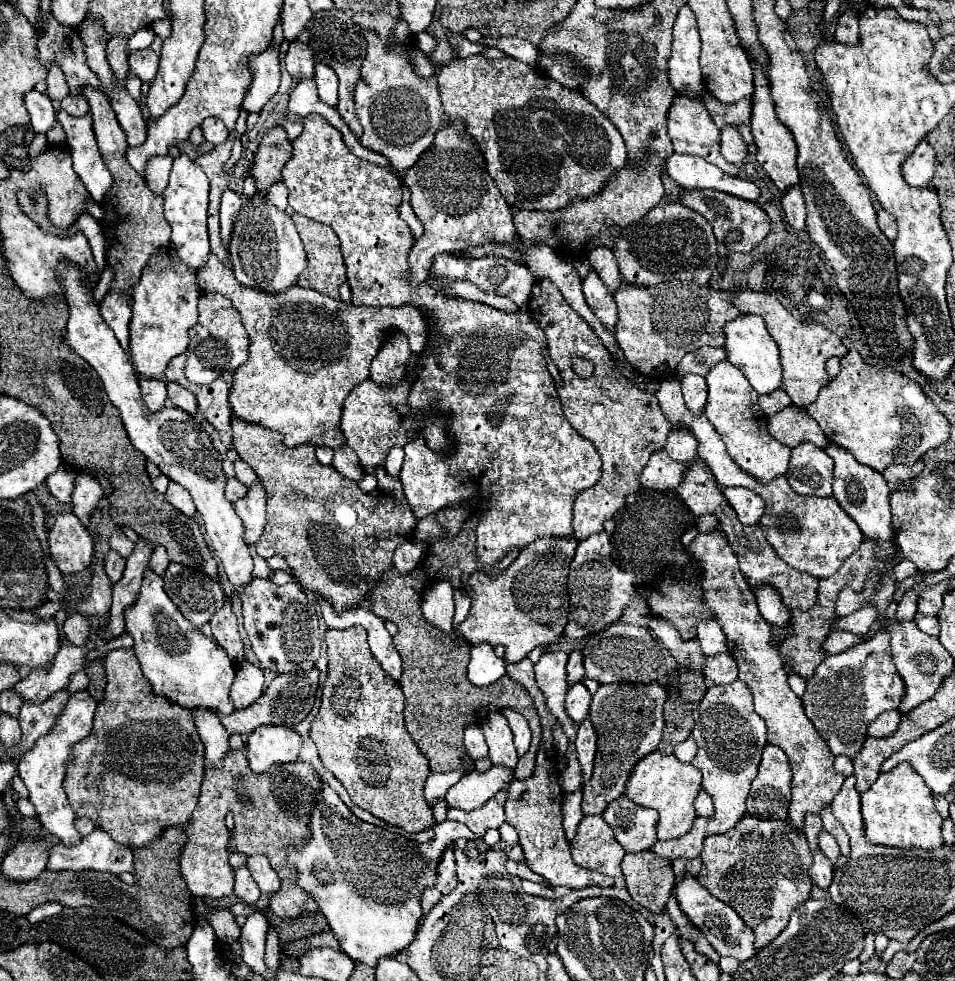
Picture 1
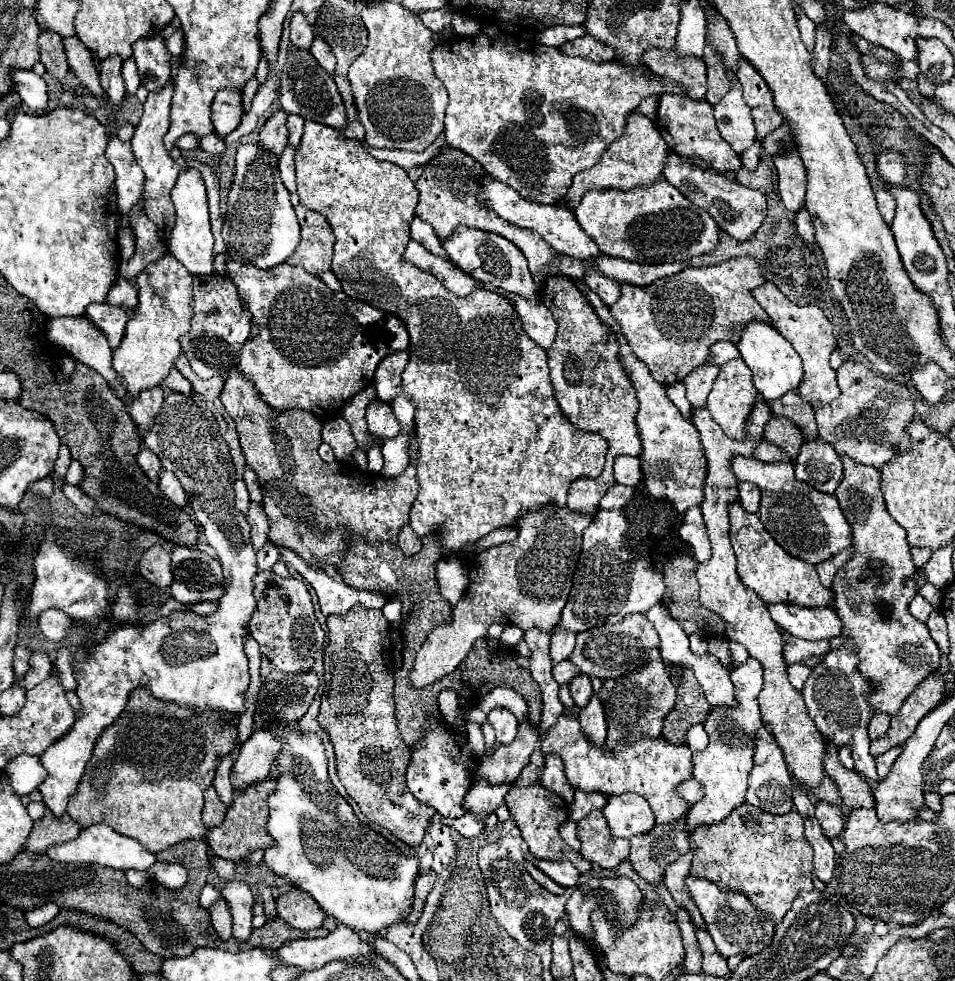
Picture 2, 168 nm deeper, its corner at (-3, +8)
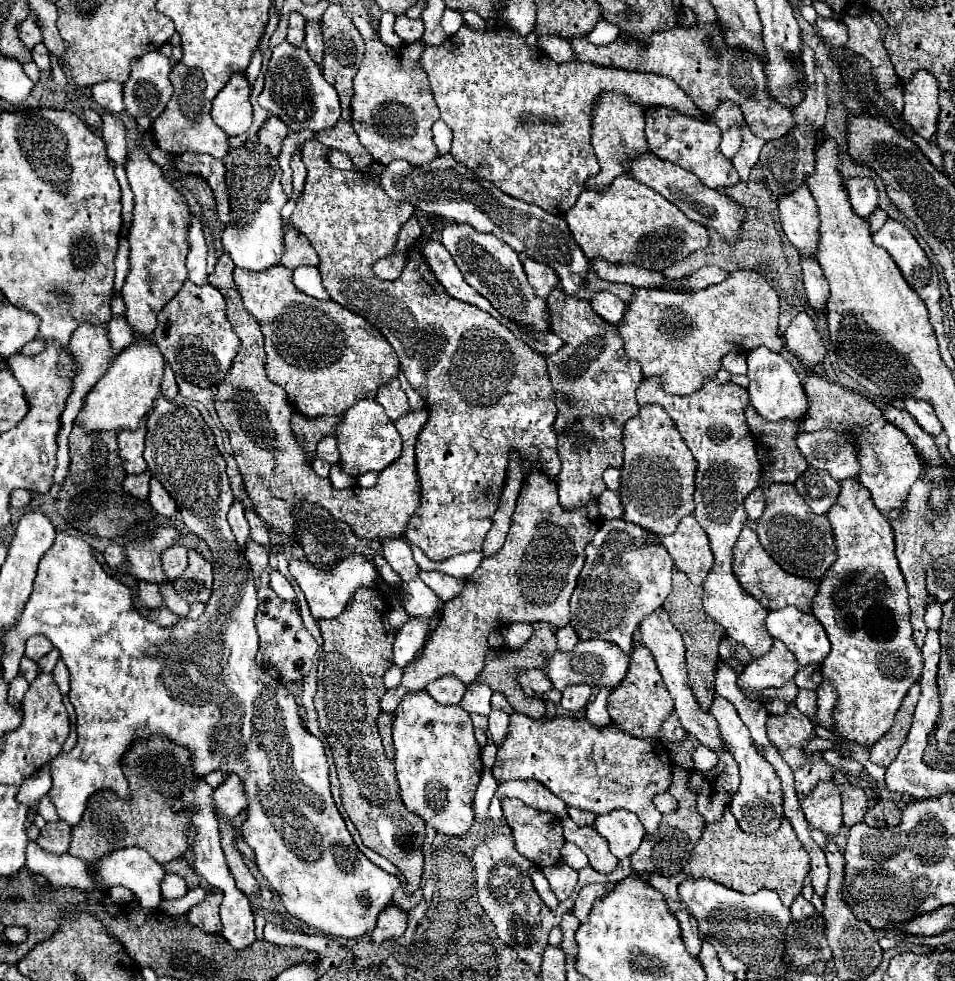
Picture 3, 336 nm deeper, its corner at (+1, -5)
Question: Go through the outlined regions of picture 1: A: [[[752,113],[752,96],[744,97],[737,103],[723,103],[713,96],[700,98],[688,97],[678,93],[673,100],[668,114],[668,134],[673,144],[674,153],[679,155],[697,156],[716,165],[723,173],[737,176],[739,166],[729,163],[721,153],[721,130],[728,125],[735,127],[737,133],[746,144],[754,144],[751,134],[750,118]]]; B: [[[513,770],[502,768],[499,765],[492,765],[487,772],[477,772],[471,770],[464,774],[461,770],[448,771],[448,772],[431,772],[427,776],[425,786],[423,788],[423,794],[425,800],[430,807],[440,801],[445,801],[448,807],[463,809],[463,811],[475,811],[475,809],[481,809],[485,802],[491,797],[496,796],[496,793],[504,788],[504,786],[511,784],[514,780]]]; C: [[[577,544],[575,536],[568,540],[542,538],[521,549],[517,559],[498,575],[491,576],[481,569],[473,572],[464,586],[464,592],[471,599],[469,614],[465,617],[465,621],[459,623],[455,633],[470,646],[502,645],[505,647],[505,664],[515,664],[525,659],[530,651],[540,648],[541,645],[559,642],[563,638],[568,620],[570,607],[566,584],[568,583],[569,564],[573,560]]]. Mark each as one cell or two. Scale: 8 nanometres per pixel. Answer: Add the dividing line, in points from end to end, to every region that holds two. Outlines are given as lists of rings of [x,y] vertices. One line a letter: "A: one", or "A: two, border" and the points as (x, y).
A: two, border (702, 97), (701, 100), (704, 106), (720, 130)
B: two, border (464, 774), (446, 791), (444, 800)
C: one

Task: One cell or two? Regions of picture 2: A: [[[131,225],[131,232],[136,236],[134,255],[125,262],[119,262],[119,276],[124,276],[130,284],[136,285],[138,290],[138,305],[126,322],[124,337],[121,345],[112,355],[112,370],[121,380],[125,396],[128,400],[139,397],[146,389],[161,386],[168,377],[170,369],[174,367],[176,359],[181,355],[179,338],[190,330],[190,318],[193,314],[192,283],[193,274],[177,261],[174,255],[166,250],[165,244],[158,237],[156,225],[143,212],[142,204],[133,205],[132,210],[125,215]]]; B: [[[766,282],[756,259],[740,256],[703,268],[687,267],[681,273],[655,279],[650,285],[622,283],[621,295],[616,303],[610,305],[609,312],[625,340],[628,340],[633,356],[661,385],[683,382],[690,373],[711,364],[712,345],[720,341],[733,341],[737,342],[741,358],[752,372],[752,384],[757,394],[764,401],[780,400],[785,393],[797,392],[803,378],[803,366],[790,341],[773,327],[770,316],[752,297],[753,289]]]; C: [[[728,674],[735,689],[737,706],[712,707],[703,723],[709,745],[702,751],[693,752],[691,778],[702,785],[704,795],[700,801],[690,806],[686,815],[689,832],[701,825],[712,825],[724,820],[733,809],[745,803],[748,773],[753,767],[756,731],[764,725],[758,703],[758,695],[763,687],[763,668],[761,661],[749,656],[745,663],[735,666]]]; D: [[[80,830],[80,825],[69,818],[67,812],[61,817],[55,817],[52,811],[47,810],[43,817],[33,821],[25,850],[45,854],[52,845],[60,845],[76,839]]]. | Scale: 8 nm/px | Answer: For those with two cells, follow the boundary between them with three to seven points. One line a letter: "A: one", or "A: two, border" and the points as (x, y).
A: two, border (166, 250), (135, 277), (135, 284)
B: two, border (772, 326), (761, 321), (752, 320), (743, 329), (740, 338), (736, 341)
C: one
D: one

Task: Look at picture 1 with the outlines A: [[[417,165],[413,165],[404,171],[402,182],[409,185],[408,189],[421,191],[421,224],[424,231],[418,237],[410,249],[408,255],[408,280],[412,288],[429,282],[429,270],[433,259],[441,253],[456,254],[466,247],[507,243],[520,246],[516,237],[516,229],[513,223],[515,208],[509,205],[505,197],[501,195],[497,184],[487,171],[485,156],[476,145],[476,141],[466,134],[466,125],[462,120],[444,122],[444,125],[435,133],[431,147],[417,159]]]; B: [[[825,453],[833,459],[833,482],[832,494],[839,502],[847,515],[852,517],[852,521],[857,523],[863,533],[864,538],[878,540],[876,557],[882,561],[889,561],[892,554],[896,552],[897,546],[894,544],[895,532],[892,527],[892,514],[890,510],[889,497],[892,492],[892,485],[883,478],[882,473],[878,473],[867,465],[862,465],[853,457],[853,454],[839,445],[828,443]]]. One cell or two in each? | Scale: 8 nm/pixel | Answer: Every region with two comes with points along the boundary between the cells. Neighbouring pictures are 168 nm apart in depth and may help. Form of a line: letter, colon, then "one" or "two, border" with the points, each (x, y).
A: one
B: one

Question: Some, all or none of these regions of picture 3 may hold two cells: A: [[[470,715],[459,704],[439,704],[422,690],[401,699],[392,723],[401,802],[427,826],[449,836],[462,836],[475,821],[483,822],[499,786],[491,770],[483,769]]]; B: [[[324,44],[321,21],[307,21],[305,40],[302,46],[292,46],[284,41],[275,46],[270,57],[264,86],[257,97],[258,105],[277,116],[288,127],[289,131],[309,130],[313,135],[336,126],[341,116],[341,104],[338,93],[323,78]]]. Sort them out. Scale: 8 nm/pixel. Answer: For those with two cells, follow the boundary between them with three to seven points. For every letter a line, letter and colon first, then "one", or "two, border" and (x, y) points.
A: two, border (483, 769), (472, 800), (473, 818), (475, 820)
B: two, border (304, 44), (307, 54), (320, 67)

